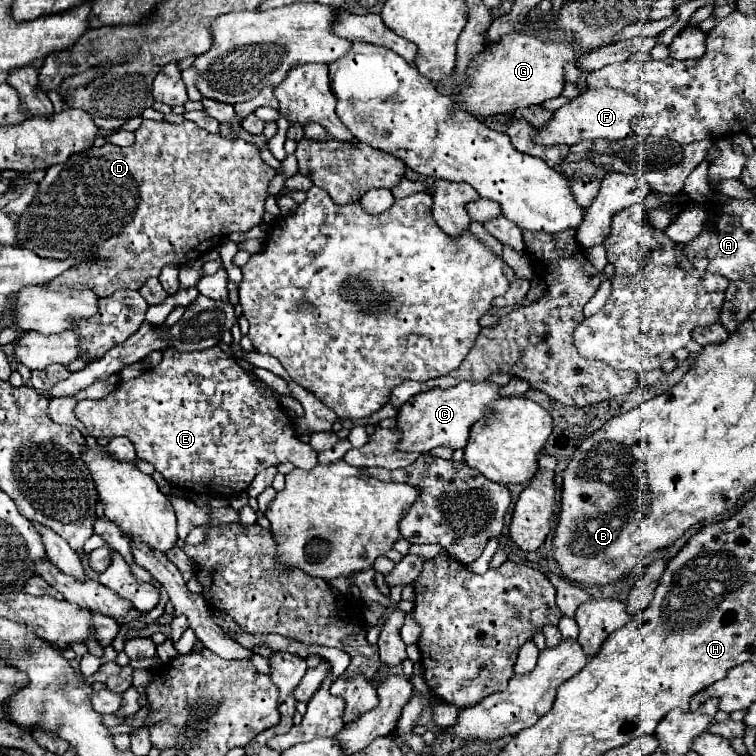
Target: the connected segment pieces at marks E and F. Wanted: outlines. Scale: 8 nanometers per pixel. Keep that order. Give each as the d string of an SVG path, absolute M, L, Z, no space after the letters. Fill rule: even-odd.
M220 346L200 352L178 352L168 348L158 366L144 370L138 378L120 382L106 398L80 400L76 406L76 418L94 438L130 438L136 456L152 462L172 486L186 488L204 498L232 498L234 494L244 492L258 472L282 462L292 462L302 470L312 470L318 464L318 452L296 438L294 424L274 398L272 388L264 392Z
M600 88L600 90L584 90L580 96L558 108L546 126L536 130L538 144L566 144L574 146L582 140L594 140L594 138L608 138L608 140L620 140L626 138L632 128L630 120L640 114L640 102L620 90L612 88Z

